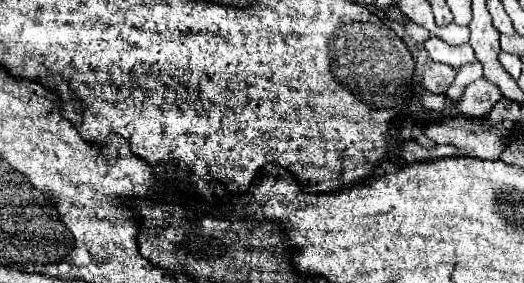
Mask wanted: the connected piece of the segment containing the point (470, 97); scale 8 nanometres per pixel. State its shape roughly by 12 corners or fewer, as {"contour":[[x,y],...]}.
{"contour":[[484,78],[468,84],[456,110],[464,116],[474,114],[474,108],[492,108],[486,94],[500,92]]}

